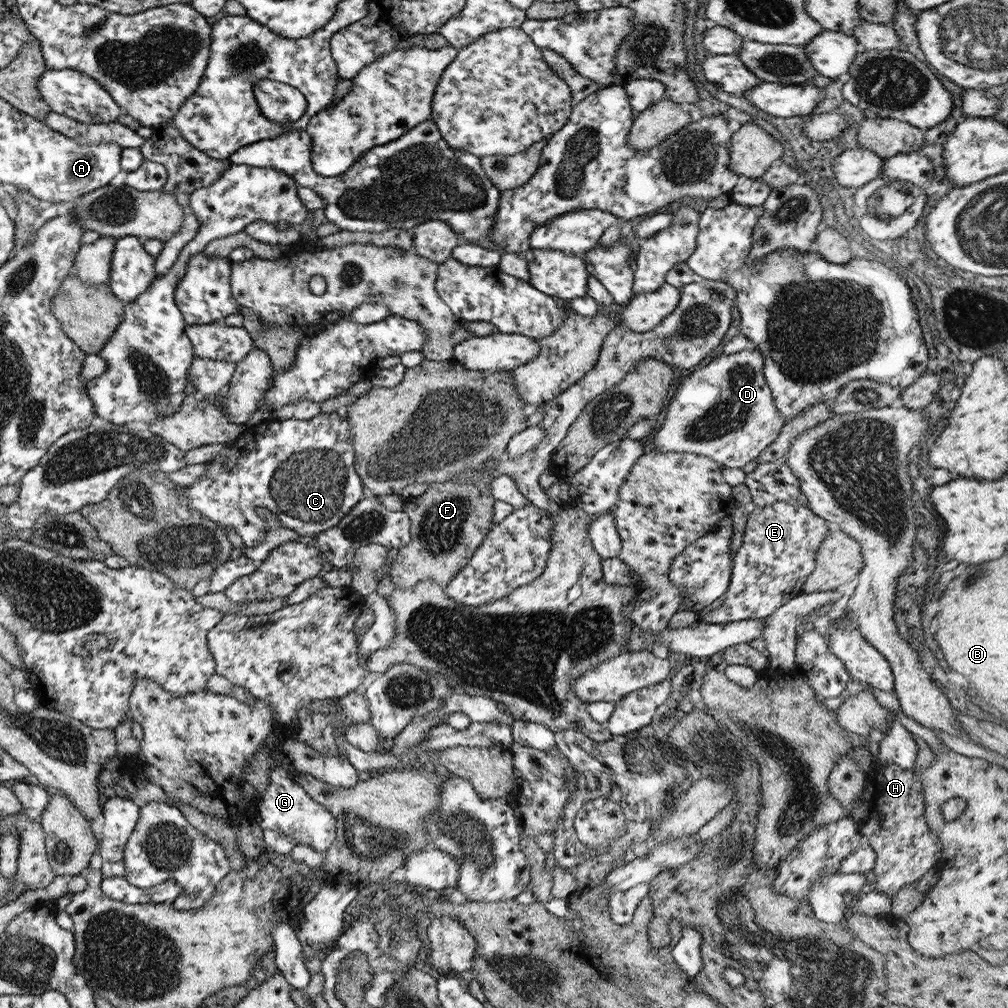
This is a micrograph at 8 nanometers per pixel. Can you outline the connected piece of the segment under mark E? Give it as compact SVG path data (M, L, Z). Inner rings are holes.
M776 501L768 506L749 509L743 543L732 558L728 591L718 607L698 621L722 624L740 620L764 619L803 593L807 576L816 568L816 549L830 532L822 517L805 502Z

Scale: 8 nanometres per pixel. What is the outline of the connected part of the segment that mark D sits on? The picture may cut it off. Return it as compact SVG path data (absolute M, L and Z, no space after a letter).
M754 347L720 355L705 365L682 378L674 387L666 419L653 434L654 451L692 453L715 460L722 469L742 468L772 444L786 423L786 418L776 408L771 388L763 376L764 356Z

